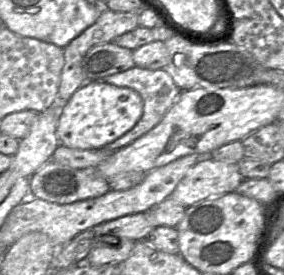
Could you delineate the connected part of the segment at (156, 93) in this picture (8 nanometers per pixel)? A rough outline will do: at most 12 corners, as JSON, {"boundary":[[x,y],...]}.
{"boundary":[[134,66],[104,81],[144,104],[138,123],[104,146],[123,148],[160,123],[182,92],[164,69]]}

